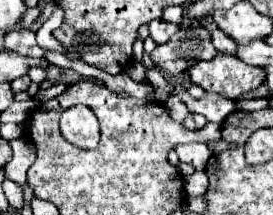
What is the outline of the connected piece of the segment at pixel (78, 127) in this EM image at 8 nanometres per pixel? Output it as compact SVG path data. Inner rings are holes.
M77 104L61 116L63 138L81 149L91 150L99 144L99 122L93 110L85 104Z

